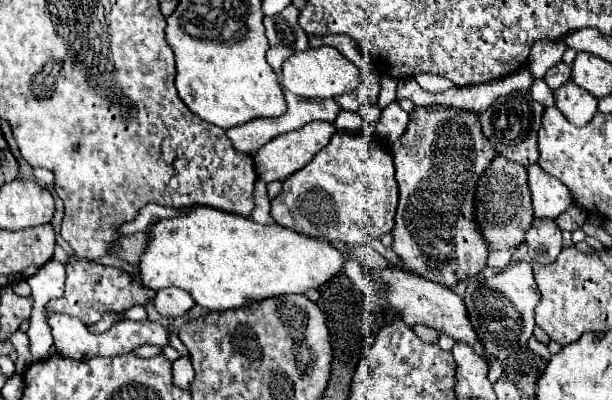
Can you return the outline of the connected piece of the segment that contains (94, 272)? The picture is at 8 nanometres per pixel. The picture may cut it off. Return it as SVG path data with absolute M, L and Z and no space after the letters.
M69 259L65 267L67 267L65 293L63 293L63 297L49 301L47 311L67 313L67 315L79 317L85 323L97 323L103 317L103 313L111 311L111 313L123 315L133 305L153 301L153 297L155 297L153 289L145 287L143 283L135 283L133 277L119 267L107 267L107 265L99 265L95 261L87 261L87 259Z

